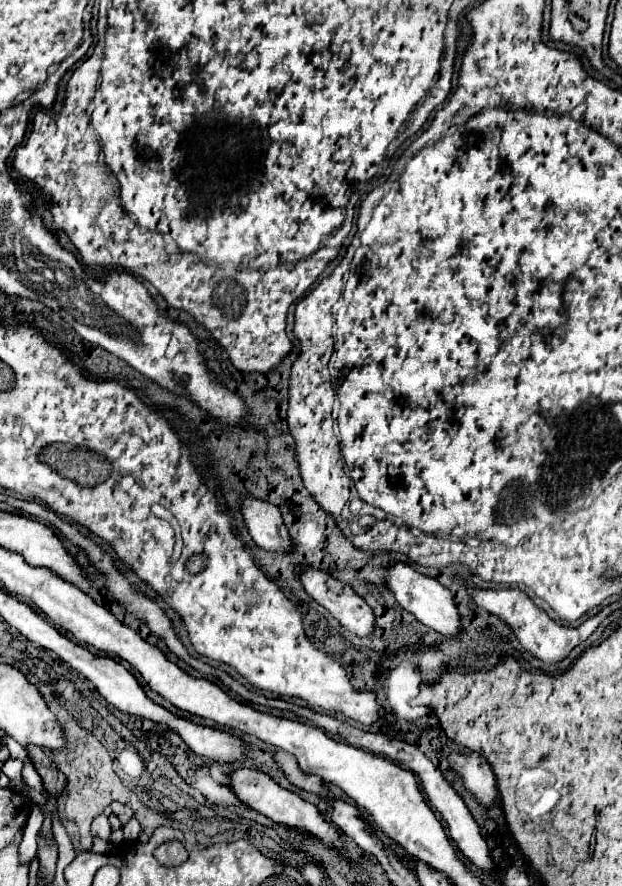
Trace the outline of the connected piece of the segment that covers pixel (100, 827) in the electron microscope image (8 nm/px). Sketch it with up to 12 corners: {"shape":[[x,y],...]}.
{"shape":[[107,815],[93,819],[91,835],[111,839],[111,827]]}

